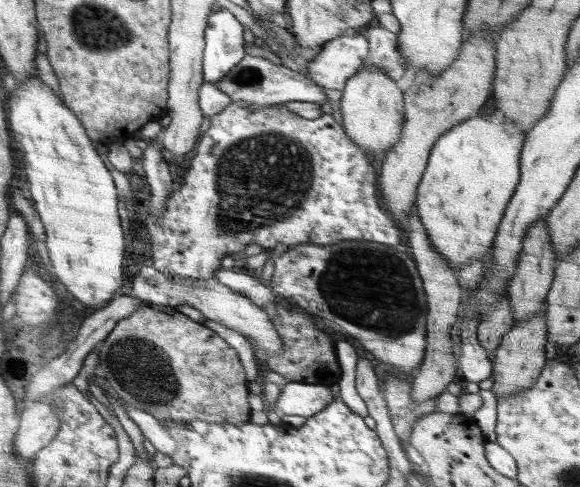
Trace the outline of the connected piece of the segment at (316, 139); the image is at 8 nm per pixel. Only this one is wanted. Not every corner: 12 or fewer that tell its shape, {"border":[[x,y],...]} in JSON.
{"border":[[231,102],[141,211],[153,267],[212,279],[249,244],[399,247],[331,119]]}

